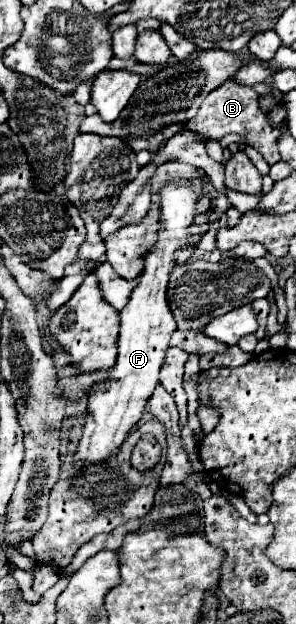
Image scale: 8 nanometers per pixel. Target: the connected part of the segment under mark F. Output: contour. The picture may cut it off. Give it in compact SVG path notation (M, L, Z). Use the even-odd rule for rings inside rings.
M166 183L160 195L160 231L158 241L142 255L144 269L138 275L138 285L130 293L126 307L120 311L120 333L118 333L118 359L114 369L94 383L88 395L88 413L84 435L78 445L76 463L82 467L90 463L102 463L110 453L116 453L122 441L128 437L130 429L144 415L146 399L158 385L158 371L164 363L164 351L170 347L170 333L176 329L170 303L166 299L170 273L176 267L174 255L178 249L186 247L190 235L190 223L200 195L194 195L190 183Z

